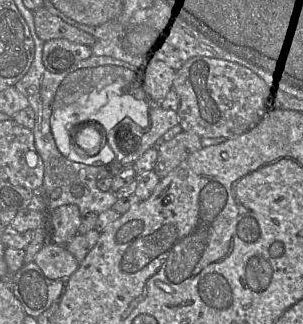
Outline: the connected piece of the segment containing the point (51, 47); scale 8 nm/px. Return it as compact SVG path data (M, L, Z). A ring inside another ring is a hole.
M66 39L44 42L42 62L51 73L62 73L92 55L91 48Z

